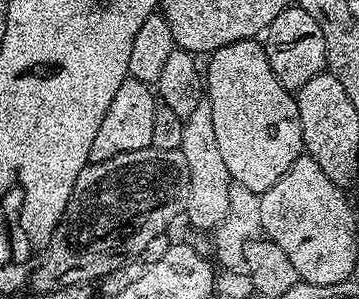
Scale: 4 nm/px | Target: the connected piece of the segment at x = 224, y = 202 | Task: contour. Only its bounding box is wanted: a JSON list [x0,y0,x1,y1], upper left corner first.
[181,99,233,231]

